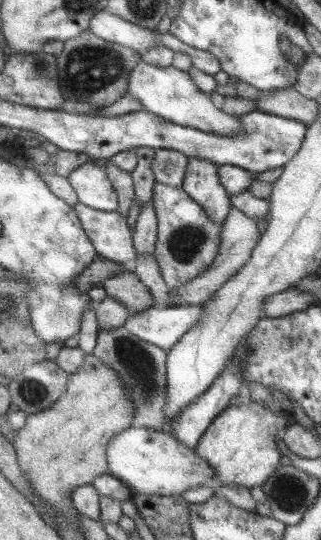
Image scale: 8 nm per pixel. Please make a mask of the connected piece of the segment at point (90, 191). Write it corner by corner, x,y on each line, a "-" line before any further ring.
84,161
80,167
72,169
66,178
75,191
78,202
94,210
117,211
116,191
103,166
98,167
92,161

